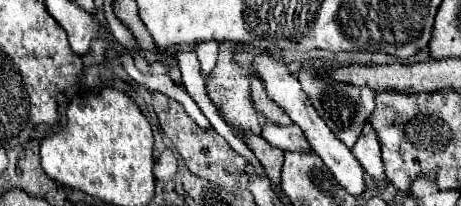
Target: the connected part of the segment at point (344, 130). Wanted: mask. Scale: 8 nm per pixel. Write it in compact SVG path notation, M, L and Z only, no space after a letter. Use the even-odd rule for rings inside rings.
M308 60L300 66L296 78L302 84L302 90L306 92L316 112L322 116L322 120L326 120L328 128L334 132L334 136L344 144L348 144L348 148L352 148L362 132L362 126L370 118L370 112L374 112L374 100L378 92L374 88L358 88L354 84L330 80L328 72L340 66L342 66L340 62L330 62L330 60Z

